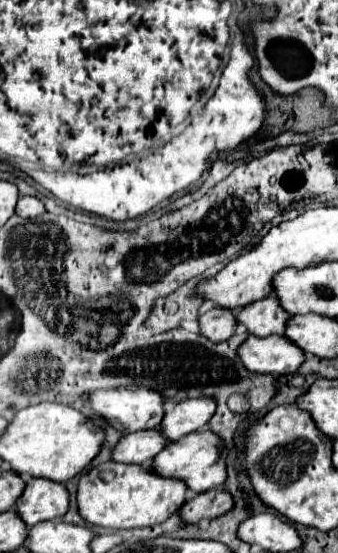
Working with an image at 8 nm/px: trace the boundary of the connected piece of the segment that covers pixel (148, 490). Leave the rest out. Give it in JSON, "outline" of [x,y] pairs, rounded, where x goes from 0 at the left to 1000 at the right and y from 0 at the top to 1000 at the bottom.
{"outline":[[[305,835],[234,864],[228,922],[234,922],[234,933],[269,951],[299,951],[299,955],[328,955],[328,958],[435,955],[435,951],[476,948],[506,929],[518,929],[524,919],[536,919],[536,911],[547,908],[547,893],[553,893],[547,875],[524,875],[524,868],[464,868],[464,861],[441,861],[429,846],[399,843],[399,839],[388,843],[388,839]]]}

